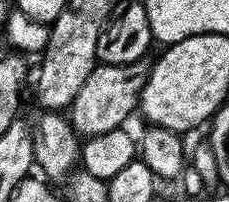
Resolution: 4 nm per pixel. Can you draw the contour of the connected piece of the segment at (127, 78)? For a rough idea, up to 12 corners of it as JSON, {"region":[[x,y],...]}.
{"region":[[151,63],[95,66],[70,101],[83,139],[125,127]]}

